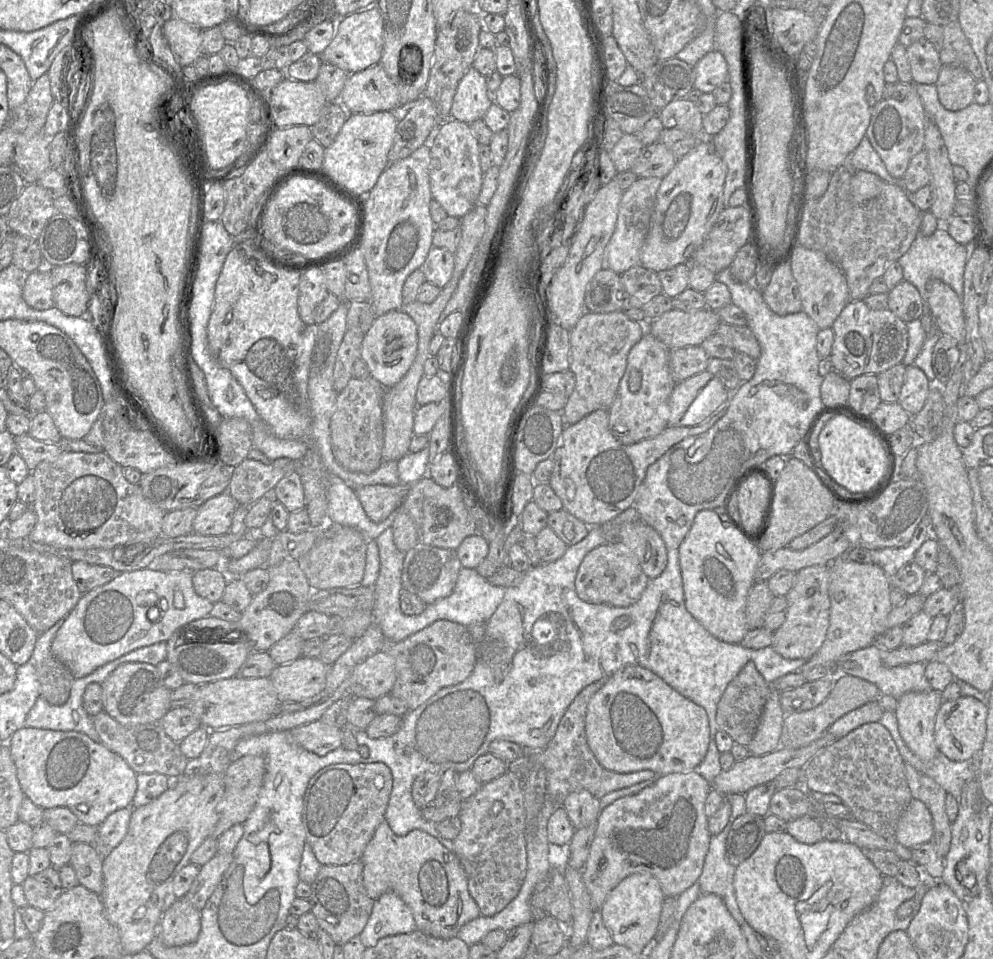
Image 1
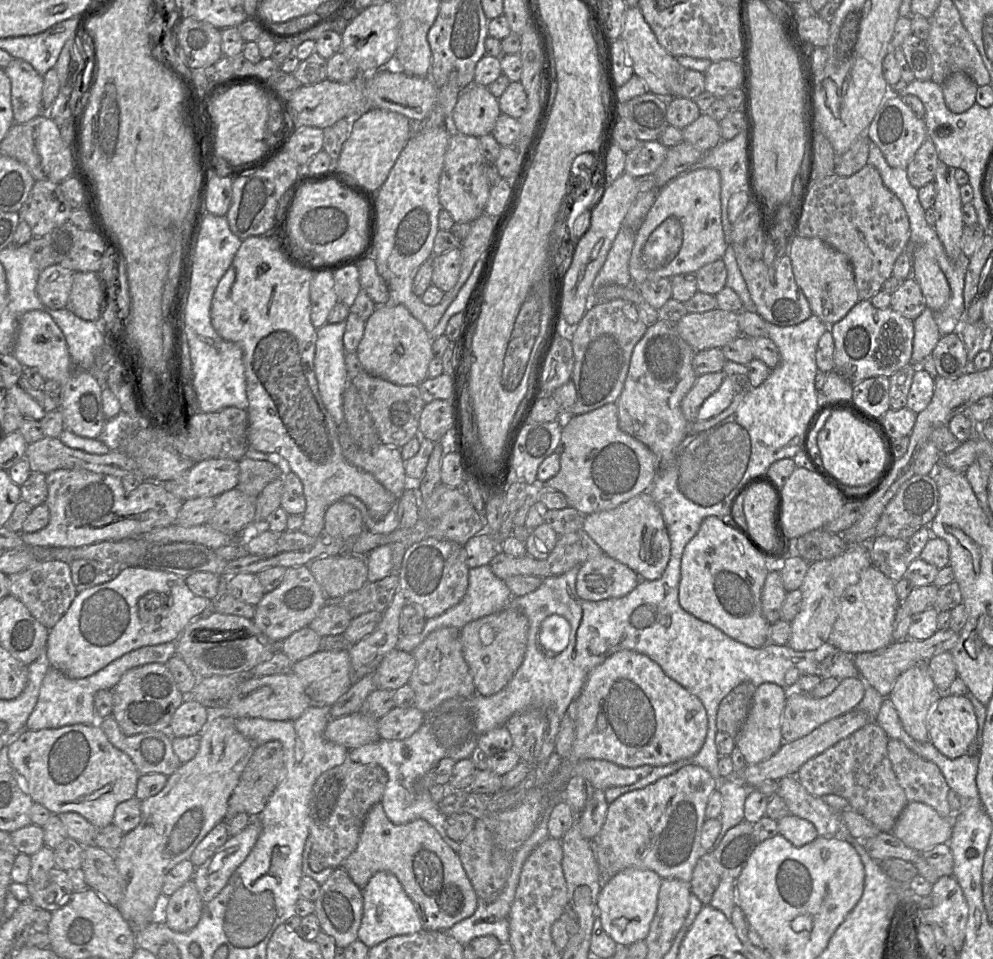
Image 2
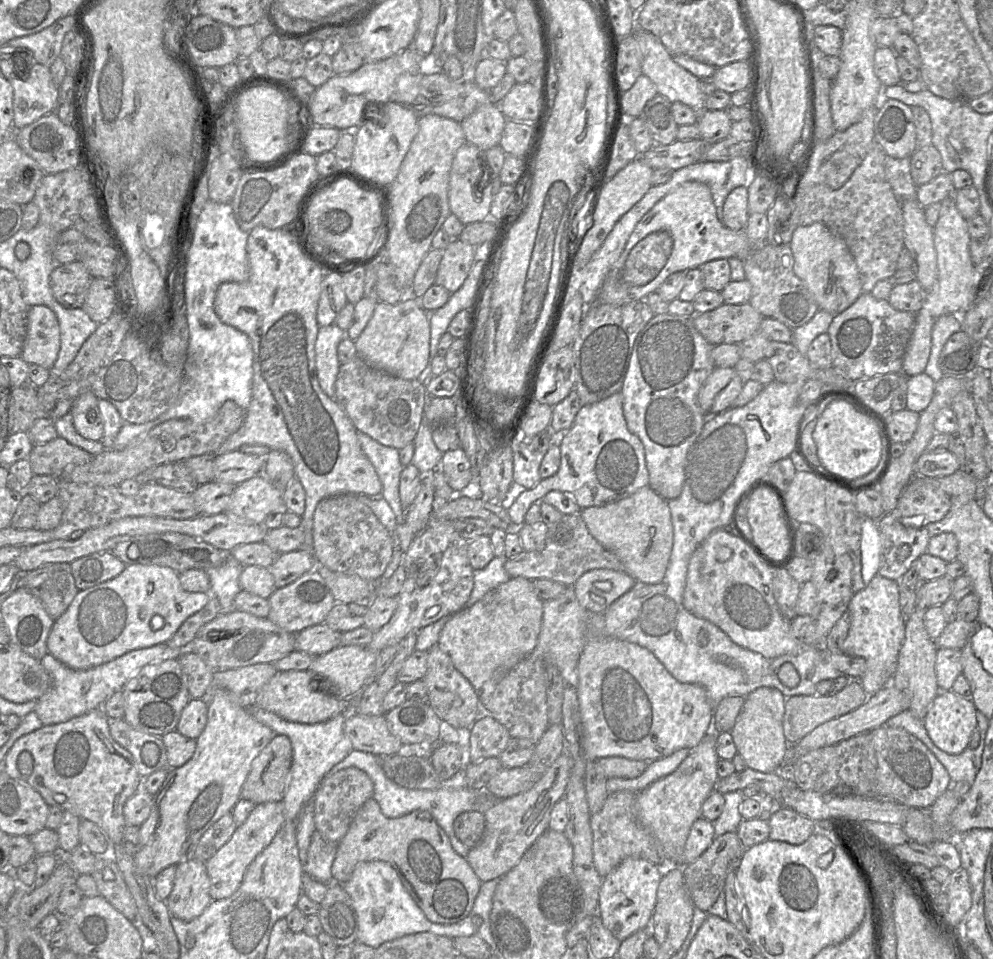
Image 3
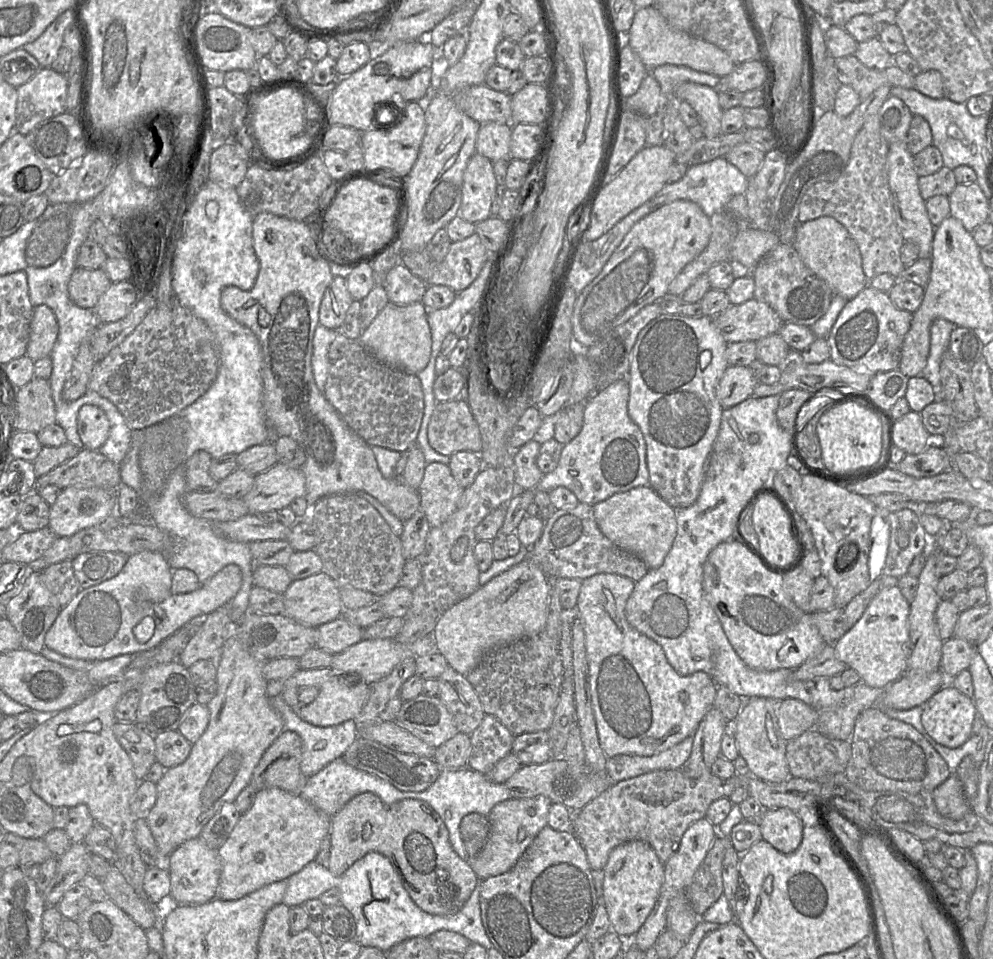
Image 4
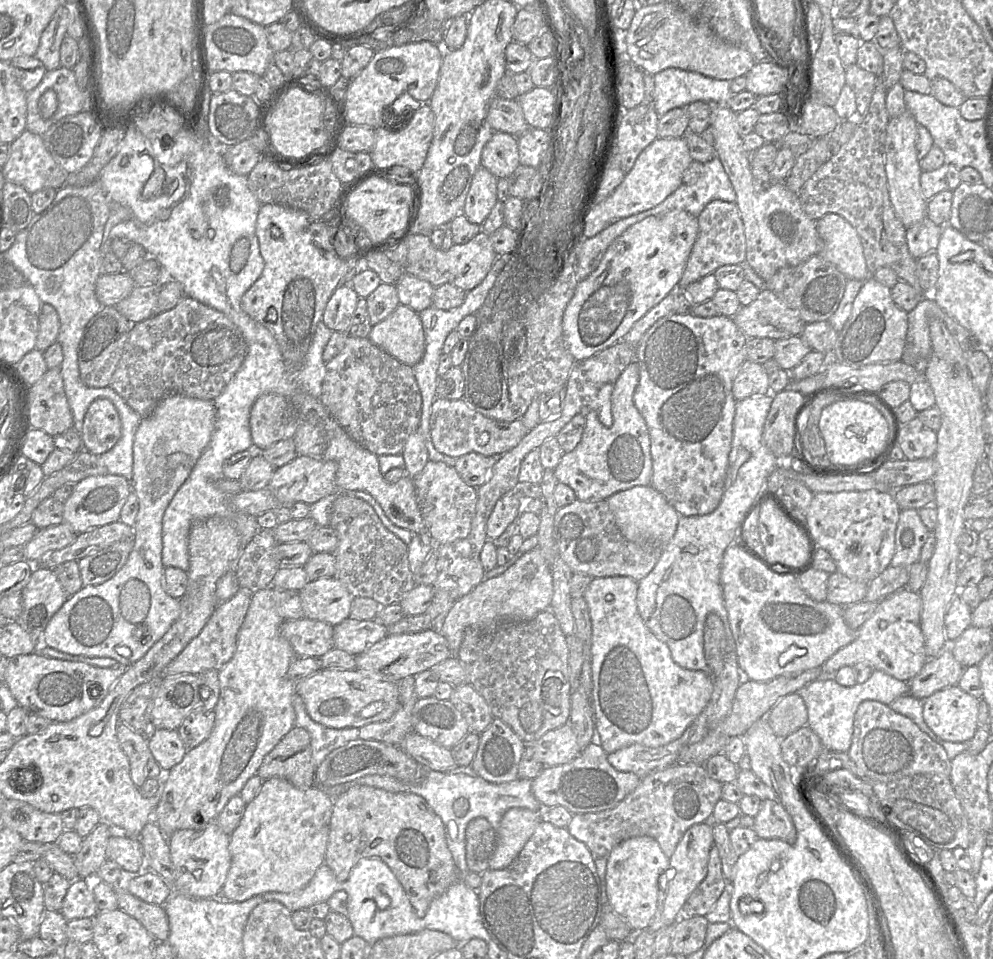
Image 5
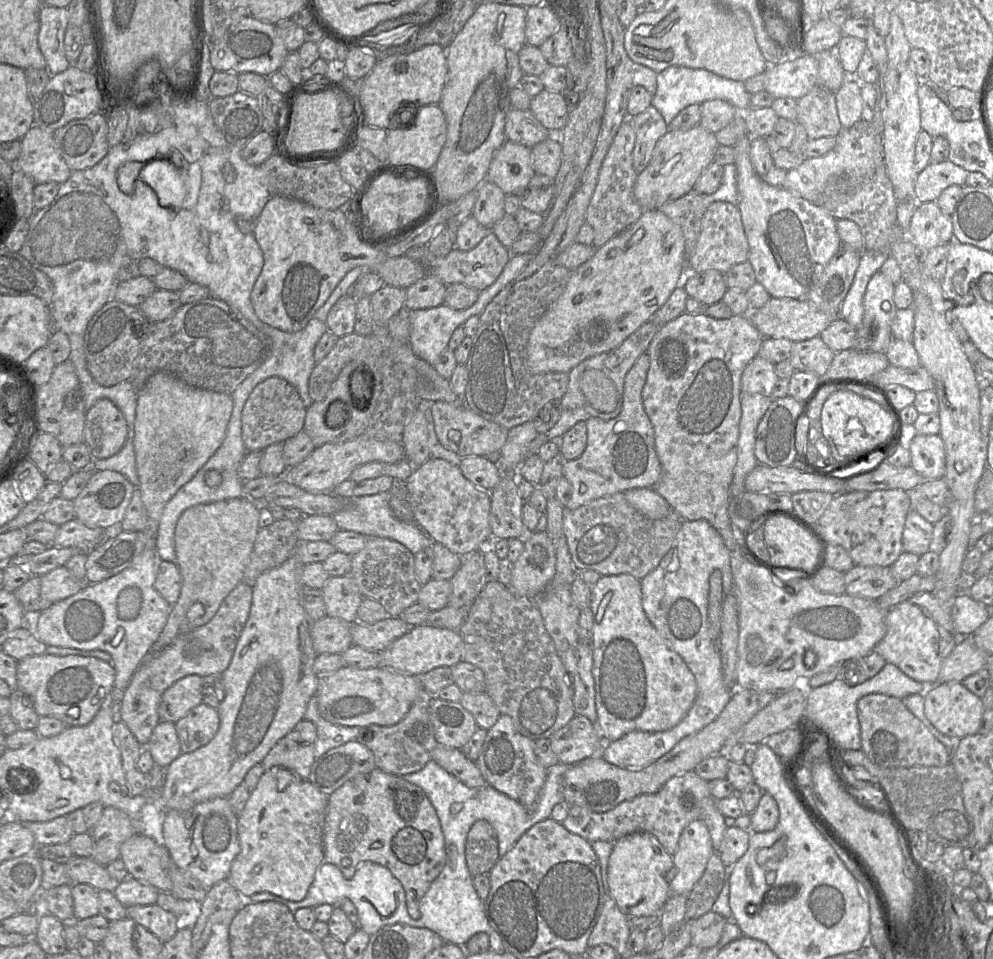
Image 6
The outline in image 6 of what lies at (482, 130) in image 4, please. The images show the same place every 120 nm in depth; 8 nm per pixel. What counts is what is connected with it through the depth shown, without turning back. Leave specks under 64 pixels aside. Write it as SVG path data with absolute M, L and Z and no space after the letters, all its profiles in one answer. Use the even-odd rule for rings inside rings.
M507 140L493 156L486 179L496 184L505 194L521 194L535 174L530 148Z

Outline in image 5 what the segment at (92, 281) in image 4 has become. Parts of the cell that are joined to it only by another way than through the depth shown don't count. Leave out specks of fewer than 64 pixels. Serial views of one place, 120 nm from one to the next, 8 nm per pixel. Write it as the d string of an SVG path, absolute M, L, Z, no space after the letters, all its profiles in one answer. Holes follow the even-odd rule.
M129 272L101 274L96 282L96 296L103 306L115 306L125 299L135 287Z

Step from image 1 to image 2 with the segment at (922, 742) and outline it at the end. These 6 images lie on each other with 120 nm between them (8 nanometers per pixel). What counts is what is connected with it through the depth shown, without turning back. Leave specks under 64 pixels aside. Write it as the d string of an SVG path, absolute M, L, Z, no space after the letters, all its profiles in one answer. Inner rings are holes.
M925 664L914 665L896 680L889 699L894 705L906 733L918 742L929 741L927 718L943 694L937 689Z

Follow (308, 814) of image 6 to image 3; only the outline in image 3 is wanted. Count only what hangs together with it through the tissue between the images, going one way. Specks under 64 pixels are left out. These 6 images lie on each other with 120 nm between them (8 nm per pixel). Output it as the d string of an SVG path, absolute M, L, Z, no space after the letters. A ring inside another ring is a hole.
M266 802L255 805L247 819L236 828L231 838L205 864L210 879L209 893L212 900L225 899L235 893L248 866L270 844L282 824L281 802Z

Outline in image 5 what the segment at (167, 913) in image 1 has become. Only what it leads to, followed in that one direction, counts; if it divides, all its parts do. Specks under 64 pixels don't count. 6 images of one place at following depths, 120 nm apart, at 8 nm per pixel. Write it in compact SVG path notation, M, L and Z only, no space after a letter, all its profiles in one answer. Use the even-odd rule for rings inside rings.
M211 821L203 829L176 830L166 837L172 862L177 869L173 890L194 898L221 898L222 887L231 866L230 835L216 821Z

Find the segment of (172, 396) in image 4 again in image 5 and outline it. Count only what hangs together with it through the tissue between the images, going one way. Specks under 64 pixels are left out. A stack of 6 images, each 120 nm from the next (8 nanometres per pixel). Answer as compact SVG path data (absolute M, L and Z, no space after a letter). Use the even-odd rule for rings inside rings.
M184 296L175 307L133 324L109 387L141 417L148 417L161 400L170 395L214 400L240 368L247 344L237 326L223 313Z

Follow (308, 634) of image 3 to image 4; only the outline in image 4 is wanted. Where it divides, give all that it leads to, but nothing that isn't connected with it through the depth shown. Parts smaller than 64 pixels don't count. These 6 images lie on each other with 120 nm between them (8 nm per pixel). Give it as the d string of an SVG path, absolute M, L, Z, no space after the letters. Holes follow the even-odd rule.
M342 617L322 624L316 629L317 641L315 647L324 649L333 655L363 639L364 629Z

